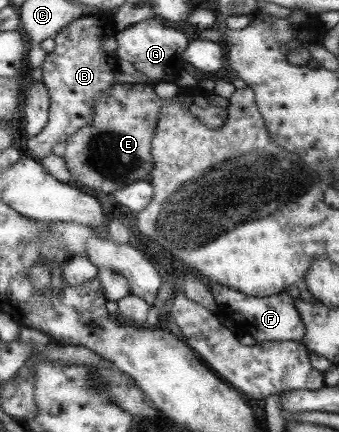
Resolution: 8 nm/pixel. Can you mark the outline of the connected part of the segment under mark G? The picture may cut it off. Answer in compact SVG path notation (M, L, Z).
M145 19L118 31L116 58L117 60L127 60L135 70L150 78L154 84L158 82L175 83L181 69L184 68L185 62L182 54L189 40L190 38L187 38L183 32L163 26L163 21L160 19Z

